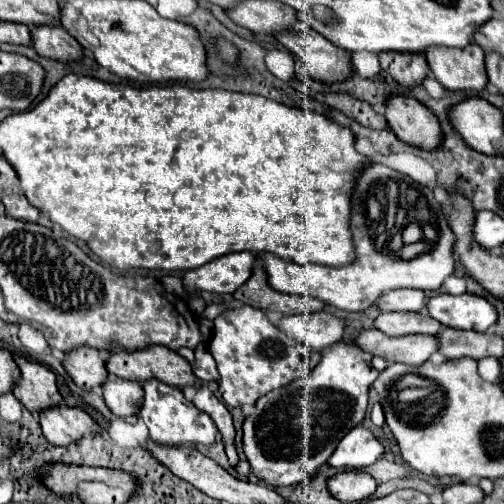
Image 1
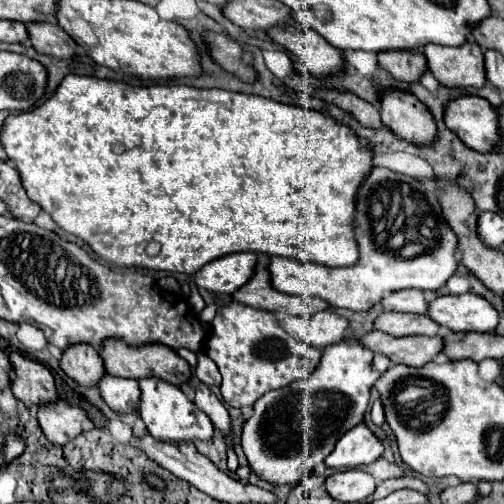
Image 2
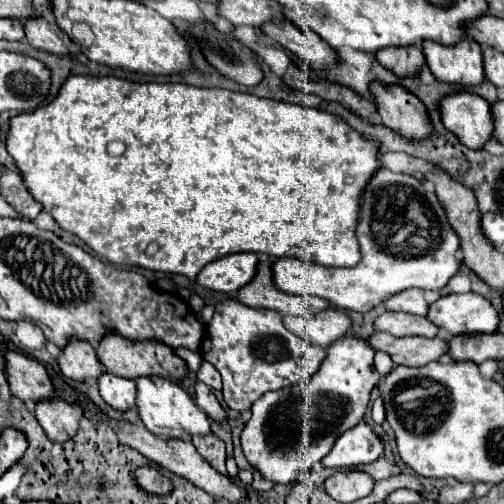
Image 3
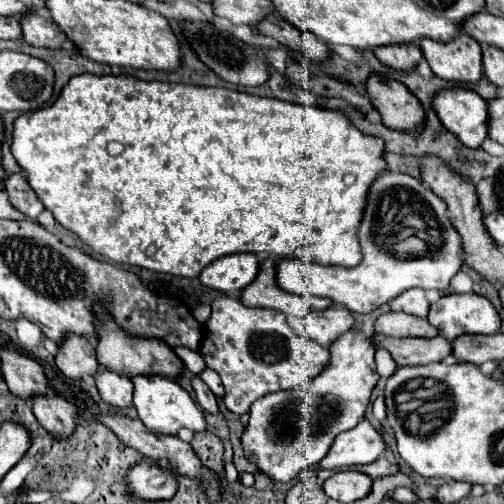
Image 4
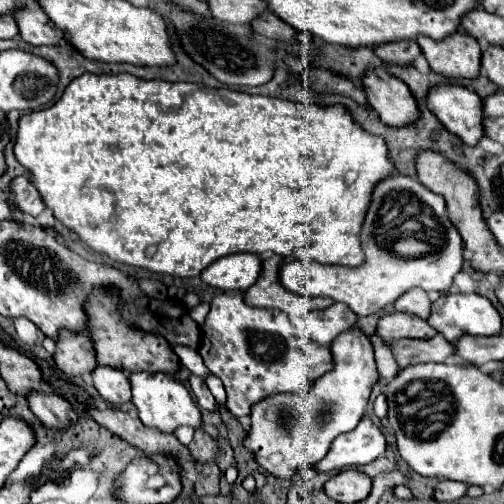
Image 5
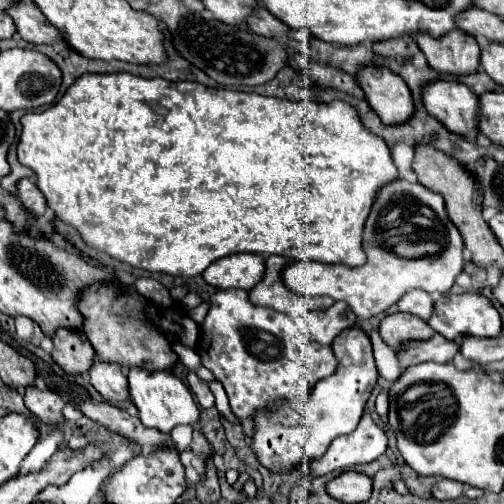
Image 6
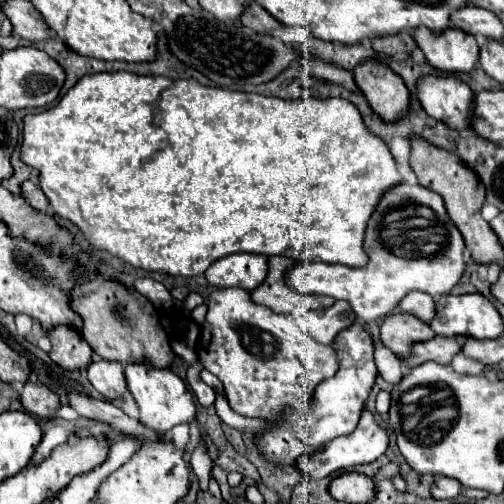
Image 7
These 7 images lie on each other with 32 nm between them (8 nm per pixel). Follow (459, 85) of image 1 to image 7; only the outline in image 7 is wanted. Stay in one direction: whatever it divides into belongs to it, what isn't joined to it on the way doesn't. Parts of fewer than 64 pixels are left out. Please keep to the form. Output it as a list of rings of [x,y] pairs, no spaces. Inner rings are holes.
[[[448,28],[444,36],[432,36],[432,32],[414,32],[414,40],[424,52],[428,64],[440,72],[472,72],[478,66],[478,44],[474,36]]]

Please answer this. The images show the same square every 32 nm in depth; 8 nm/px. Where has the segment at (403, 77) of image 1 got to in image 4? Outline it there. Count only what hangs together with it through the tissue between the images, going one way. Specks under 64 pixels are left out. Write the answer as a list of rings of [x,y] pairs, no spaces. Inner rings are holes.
[[[408,44],[408,48],[376,48],[374,56],[388,68],[398,72],[416,70],[418,62],[424,58],[418,44]]]

